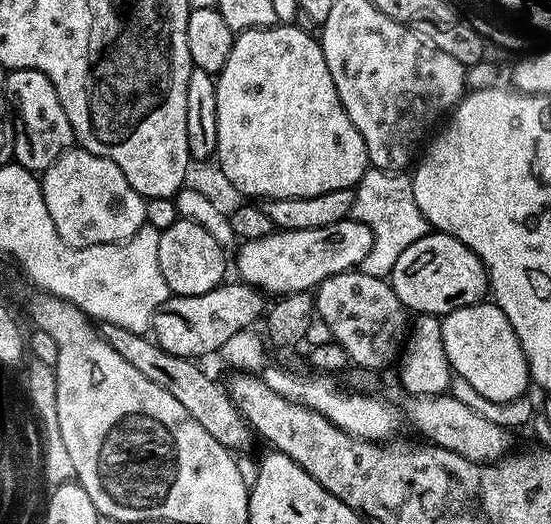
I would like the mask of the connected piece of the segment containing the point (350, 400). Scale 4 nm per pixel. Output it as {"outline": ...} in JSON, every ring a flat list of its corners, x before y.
{"outline":[[274,364,266,366,261,372,261,377,267,386,271,387,271,390,275,391,275,393,282,395,283,398,287,398,288,400,299,402,319,414,323,414,323,418,335,422,335,426,339,426,339,430,343,430,352,436,357,436,361,440,372,440,374,442,388,441,390,438,398,435,397,427,403,424,403,416,399,411,398,405,396,408,395,405,388,404,387,401,380,400,377,396,368,396,365,392,348,392,347,389,340,388,340,386,333,381,336,379,333,378,313,378,317,380,310,380,309,377,303,374,285,370,279,366,274,366]]}

